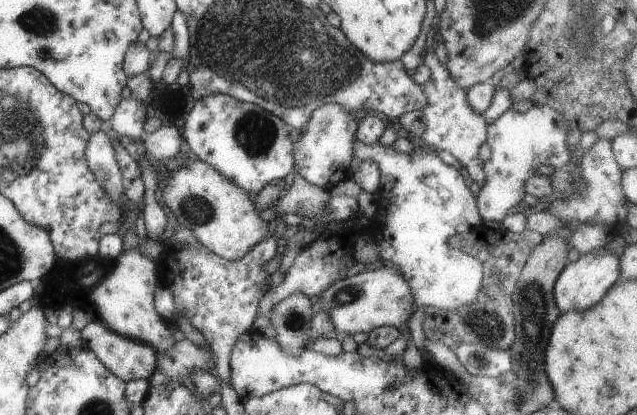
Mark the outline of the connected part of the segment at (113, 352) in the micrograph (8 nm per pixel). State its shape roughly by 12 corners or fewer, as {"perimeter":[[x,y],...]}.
{"perimeter":[[96,317],[82,346],[124,383],[149,379],[157,354],[110,331]]}

